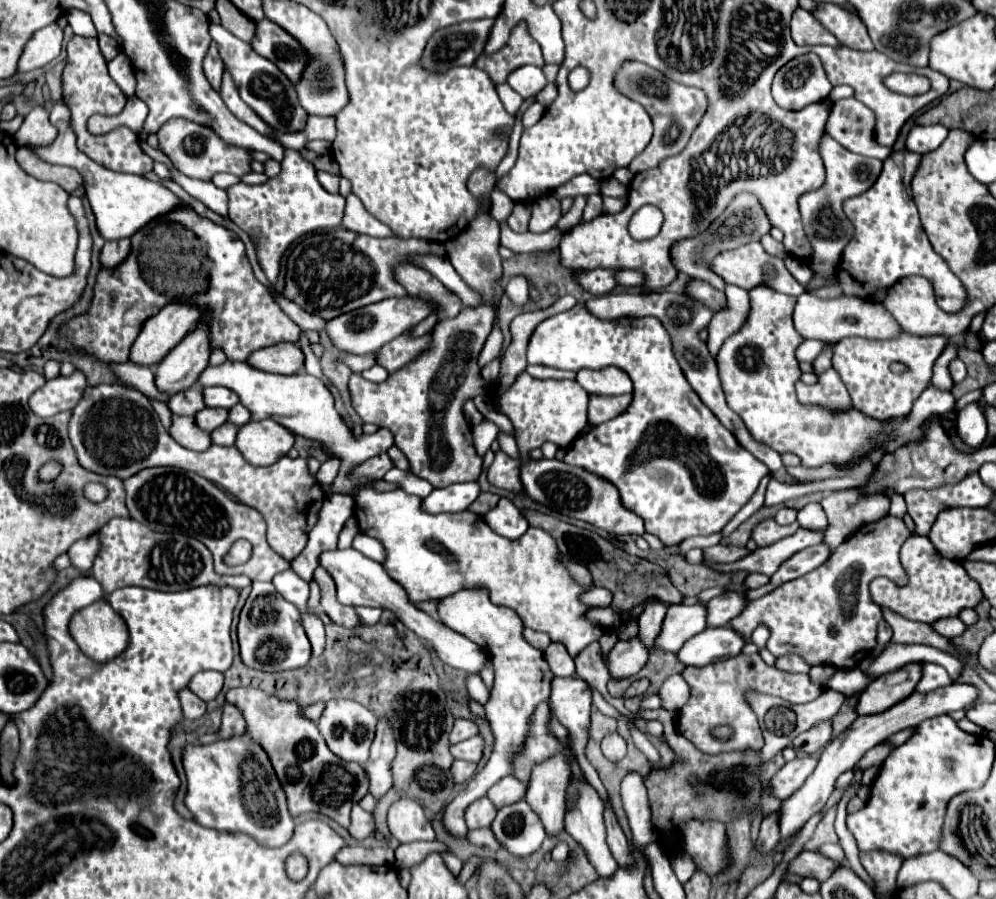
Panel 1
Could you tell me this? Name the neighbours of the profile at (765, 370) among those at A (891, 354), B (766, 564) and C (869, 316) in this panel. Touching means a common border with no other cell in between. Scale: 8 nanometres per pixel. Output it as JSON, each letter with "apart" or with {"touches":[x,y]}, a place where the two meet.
{"A":{"touches":[867,415]},"B":"apart","C":{"touches":[793,321]}}

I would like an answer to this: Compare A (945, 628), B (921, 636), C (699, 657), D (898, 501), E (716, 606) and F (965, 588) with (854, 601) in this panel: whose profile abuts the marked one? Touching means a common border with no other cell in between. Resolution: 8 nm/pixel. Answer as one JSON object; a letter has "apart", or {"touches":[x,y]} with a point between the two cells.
{"A":"apart","B":{"touches":[881,612]},"C":{"touches":[738,633]},"D":{"touches":[895,516]},"E":{"touches":[739,613]},"F":{"touches":[888,576]}}

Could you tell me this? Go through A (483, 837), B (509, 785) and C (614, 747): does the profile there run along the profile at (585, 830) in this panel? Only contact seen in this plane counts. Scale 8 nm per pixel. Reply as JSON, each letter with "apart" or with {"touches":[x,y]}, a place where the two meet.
{"A":"apart","B":"apart","C":"apart"}

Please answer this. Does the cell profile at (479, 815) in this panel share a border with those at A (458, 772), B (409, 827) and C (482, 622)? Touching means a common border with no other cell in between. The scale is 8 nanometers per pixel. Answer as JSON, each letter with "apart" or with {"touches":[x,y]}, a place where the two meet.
{"A":"apart","B":"apart","C":{"touches":[466,808]}}

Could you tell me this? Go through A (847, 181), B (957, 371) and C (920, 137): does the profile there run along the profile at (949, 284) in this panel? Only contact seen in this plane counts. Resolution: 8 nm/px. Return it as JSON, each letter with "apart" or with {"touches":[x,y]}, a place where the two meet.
{"A":{"touches":[855,196]},"B":"apart","C":{"touches":[913,152]}}

